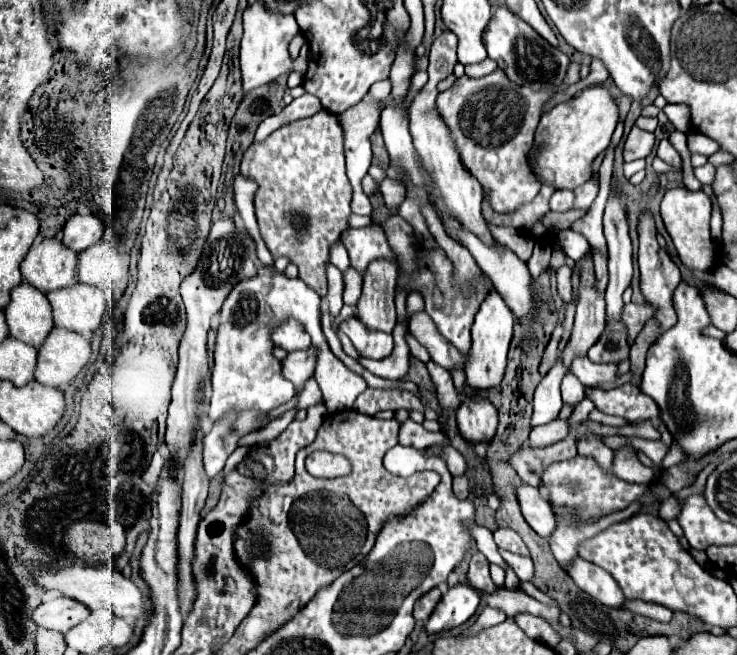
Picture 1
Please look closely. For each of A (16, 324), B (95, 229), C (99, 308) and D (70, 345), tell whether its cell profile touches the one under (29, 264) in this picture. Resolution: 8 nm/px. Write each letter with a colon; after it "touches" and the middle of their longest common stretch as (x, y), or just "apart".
A: touches (34, 287)
B: touches (67, 247)
C: touches (62, 288)
D: apart

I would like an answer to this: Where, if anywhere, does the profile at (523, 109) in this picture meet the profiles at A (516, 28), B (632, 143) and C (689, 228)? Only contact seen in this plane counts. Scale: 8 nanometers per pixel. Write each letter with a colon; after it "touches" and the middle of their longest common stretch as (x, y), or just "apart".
A: touches (531, 87)
B: apart
C: apart

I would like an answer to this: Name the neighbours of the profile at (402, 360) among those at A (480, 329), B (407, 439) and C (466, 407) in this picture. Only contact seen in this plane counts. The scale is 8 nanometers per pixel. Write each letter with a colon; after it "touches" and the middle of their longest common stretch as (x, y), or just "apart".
A: apart
B: apart
C: apart

